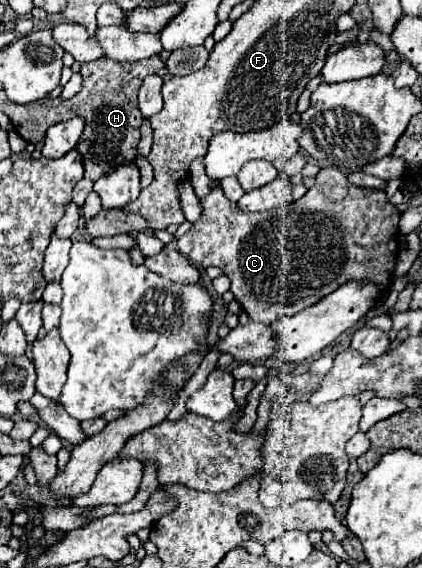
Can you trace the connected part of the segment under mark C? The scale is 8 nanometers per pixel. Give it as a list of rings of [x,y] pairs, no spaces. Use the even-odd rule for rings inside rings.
[[[337,168],[319,170],[315,186],[309,188],[301,200],[291,202],[287,208],[257,212],[253,218],[243,214],[237,204],[229,202],[221,188],[213,188],[207,196],[199,198],[199,202],[203,208],[201,218],[177,240],[179,252],[199,268],[221,268],[231,280],[231,292],[253,322],[269,324],[279,316],[293,316],[313,306],[347,280],[367,280],[379,290],[389,290],[399,252],[397,222],[401,212],[387,200],[383,190],[351,186],[347,176]]]

